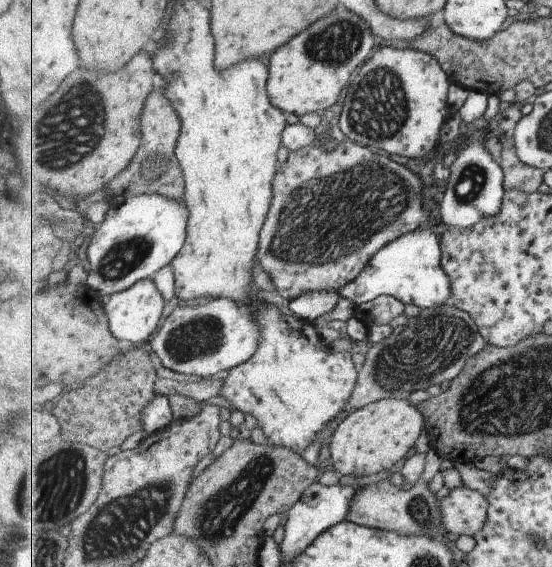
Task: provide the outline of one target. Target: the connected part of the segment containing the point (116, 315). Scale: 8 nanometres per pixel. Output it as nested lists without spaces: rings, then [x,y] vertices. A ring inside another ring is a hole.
[[[153,277],[139,280],[128,290],[114,293],[113,295],[106,295],[103,300],[114,334],[117,334],[117,337],[124,341],[127,346],[129,344],[146,342],[160,328],[160,322],[164,318],[166,300],[164,300],[164,296],[160,292],[160,288],[156,286]]]

